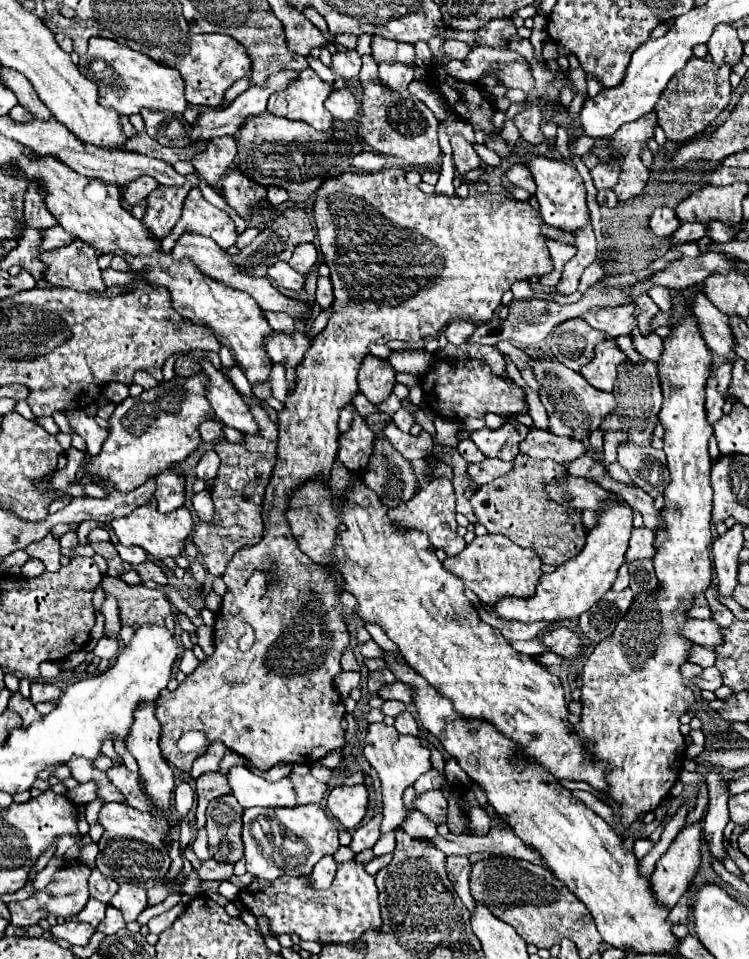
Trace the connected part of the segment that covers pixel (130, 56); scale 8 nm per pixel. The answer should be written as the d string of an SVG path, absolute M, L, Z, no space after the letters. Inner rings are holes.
M91 38L89 50L79 58L79 72L85 74L99 86L101 104L105 108L113 108L123 116L135 114L141 108L163 110L163 112L185 112L185 82L177 68L165 66L161 62L151 60L139 50L131 50L129 46L117 44L109 38Z

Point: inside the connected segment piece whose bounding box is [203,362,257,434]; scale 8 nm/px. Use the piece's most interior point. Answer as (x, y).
(229, 405)

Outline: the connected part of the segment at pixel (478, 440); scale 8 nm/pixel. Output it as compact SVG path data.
M509 420L497 430L489 432L489 428L483 428L473 432L473 442L489 458L513 460L519 454L517 446L521 440L525 440L527 432L529 432L527 426L523 426L517 420Z

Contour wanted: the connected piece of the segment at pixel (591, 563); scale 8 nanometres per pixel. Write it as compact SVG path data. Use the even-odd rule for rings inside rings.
M613 506L605 512L599 512L597 526L589 532L585 548L573 560L557 566L555 572L543 574L537 592L531 598L501 598L497 604L481 604L479 608L503 618L503 620L517 620L517 622L547 622L547 624L561 624L563 620L579 618L587 612L605 592L611 590L615 582L619 566L625 562L627 542L633 528L633 510L629 506Z

